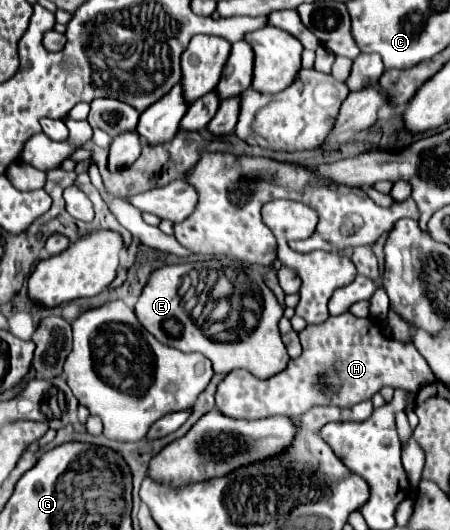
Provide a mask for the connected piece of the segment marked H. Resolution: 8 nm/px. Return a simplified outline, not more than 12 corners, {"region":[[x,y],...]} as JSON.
{"region":[[350,312],[306,326],[302,354],[258,380],[232,370],[216,408],[298,418],[434,374],[412,342]]}

